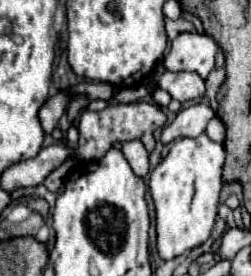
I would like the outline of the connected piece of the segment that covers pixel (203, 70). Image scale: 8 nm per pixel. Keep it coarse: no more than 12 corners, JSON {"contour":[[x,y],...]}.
{"contour":[[182,32],[164,58],[168,72],[214,70],[218,44],[198,32]]}

